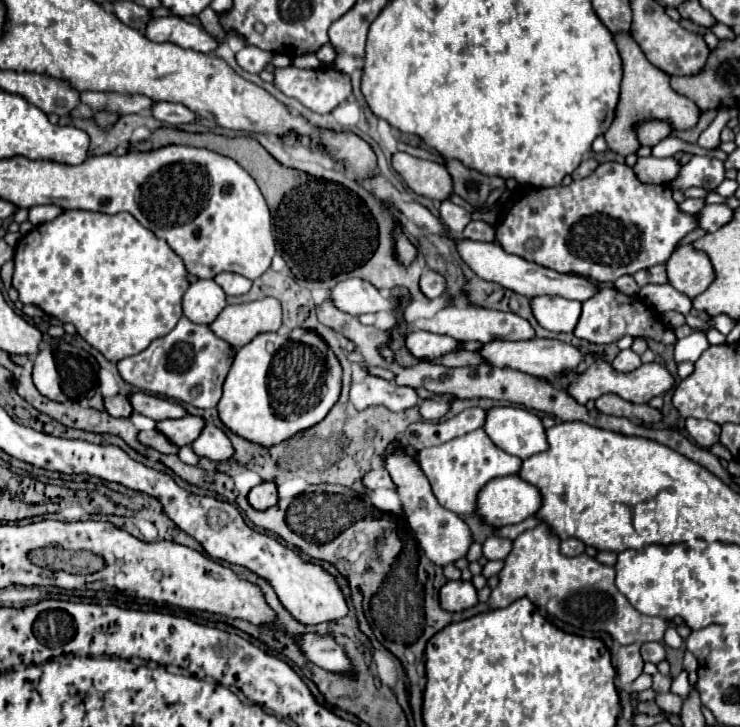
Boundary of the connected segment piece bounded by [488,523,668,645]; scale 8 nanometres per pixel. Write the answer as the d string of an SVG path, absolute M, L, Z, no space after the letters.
M540 523L512 541L512 551L504 559L504 567L498 573L500 581L490 593L488 607L500 609L518 597L528 597L542 615L550 615L588 633L608 633L620 645L662 641L668 623L660 617L638 613L618 591L612 575L614 567L602 565L586 553L572 559L560 555L560 539L548 533L548 525Z

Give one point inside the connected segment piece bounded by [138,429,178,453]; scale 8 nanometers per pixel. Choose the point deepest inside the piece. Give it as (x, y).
(153, 439)

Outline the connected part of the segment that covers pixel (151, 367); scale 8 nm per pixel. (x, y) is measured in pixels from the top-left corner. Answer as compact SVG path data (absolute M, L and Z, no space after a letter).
M182 317L166 337L156 339L146 351L118 361L118 371L124 381L136 385L138 389L152 391L154 395L162 395L168 399L178 399L180 403L188 403L194 407L210 409L216 407L222 397L222 383L228 375L234 355L236 349L228 343L224 347L224 341L216 337L208 329L208 325L196 325L190 319Z

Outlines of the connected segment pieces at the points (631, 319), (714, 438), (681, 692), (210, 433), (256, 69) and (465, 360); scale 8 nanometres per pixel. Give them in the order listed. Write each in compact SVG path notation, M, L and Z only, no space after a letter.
M602 285L592 299L586 299L582 303L582 315L578 319L574 335L580 337L580 339L586 339L590 343L598 343L598 345L614 343L624 335L654 339L654 341L664 343L664 345L674 345L676 343L674 331L670 327L666 327L666 323L662 323L660 315L650 305L646 305L640 297L624 295L610 285Z
M686 419L686 431L690 437L704 449L710 449L714 443L718 443L718 431L720 425L706 421L706 419Z
M683 669L681 673L674 679L671 684L670 691L680 696L683 700L688 697L690 692L690 683L688 680L688 673L685 669Z
M204 425L204 431L192 443L192 449L198 457L206 457L212 461L226 461L234 453L226 433L214 425Z
M246 45L244 49L240 49L240 51L236 53L238 65L240 65L244 71L248 71L248 73L260 73L260 71L268 65L270 57L272 57L272 53L262 51L262 49L254 47L254 45Z
M452 351L452 355L440 355L440 359L432 359L430 363L438 363L444 367L468 367L468 365L480 365L482 359L480 355L470 351Z

